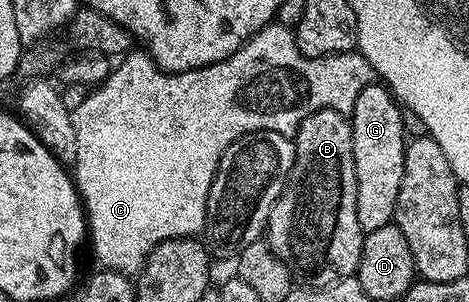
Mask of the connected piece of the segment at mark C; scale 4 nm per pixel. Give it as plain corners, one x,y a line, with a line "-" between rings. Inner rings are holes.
277,22
260,29
243,48
236,50
236,54
215,64
187,72
165,72
163,68
159,68
158,63
151,56
146,55
145,51
131,50
127,52
111,67
109,78
93,90
87,91
84,102
72,113
76,130
76,154
72,165
72,176
76,181
76,187
84,205
84,215
88,221
88,244
94,247
94,256
102,263
99,265
106,270
122,269
127,276
137,277
142,267
146,265
150,251
157,244
163,244
166,240
183,239
184,232
174,228
174,216
186,216
185,235
190,238
197,237
200,232
200,218
205,217
206,214
208,194
218,169
218,163
224,150
228,150
228,146
232,146
232,142
236,142
249,132
279,132
285,136
293,137
298,124
304,122
304,118
308,118
308,114
316,114
316,110
331,108
337,112
349,114
356,106
356,98
360,94
360,90
364,90
371,80
372,69
361,52
357,50
341,52
320,58
306,56
298,49
298,43
294,40
294,32
289,27

